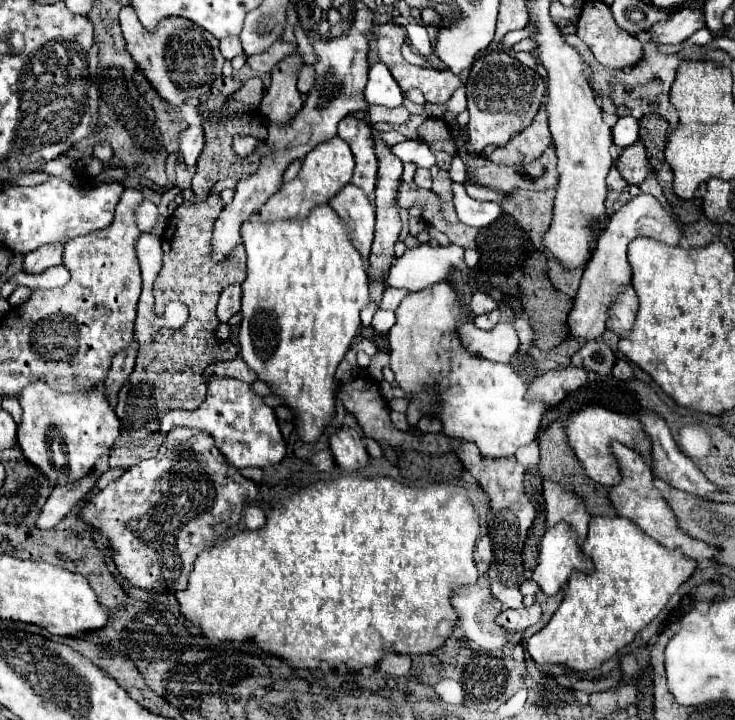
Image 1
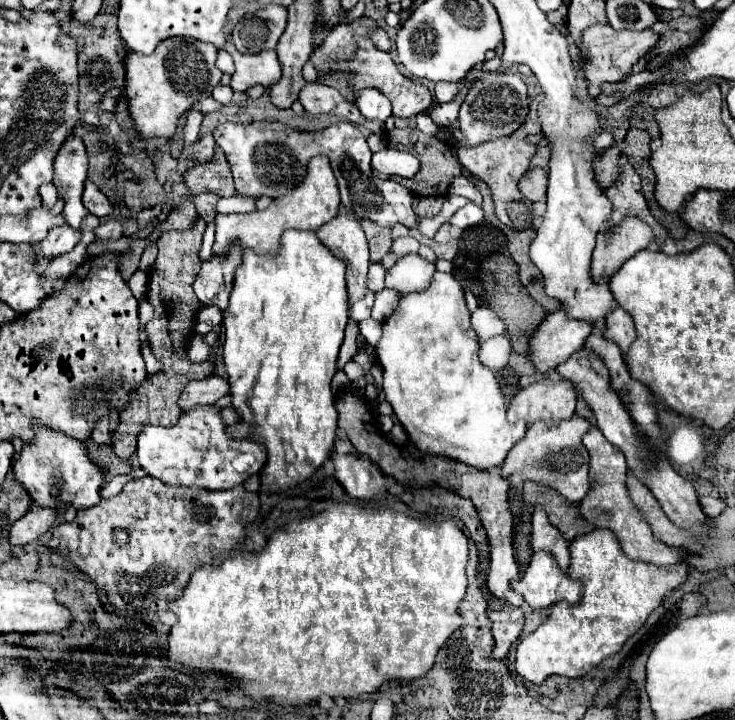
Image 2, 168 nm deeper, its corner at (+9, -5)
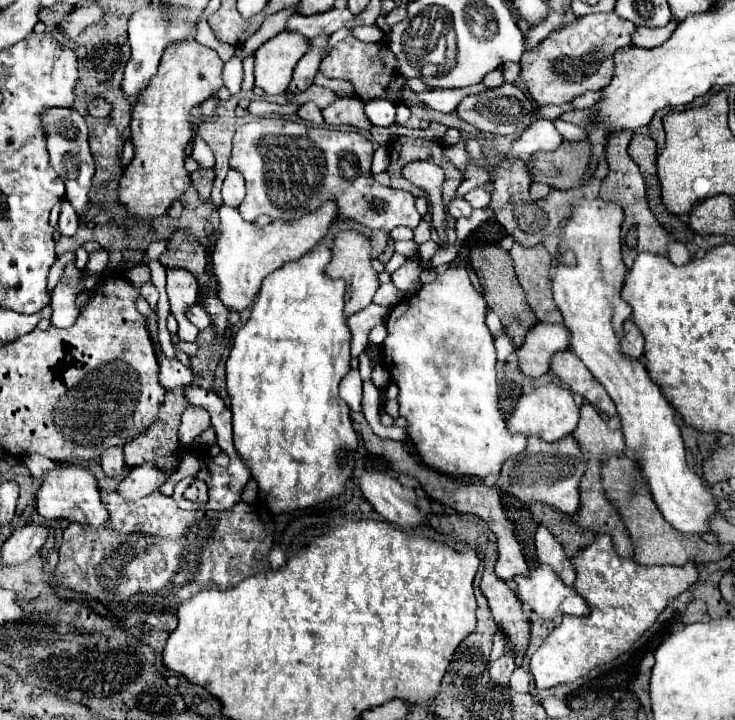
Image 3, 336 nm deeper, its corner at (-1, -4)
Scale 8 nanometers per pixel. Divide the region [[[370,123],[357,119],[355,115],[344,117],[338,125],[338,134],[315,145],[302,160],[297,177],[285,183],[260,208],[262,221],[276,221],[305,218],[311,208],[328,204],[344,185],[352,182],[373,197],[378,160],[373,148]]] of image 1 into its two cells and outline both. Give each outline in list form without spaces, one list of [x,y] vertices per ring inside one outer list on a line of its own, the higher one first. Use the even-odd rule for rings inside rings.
[[[355,115],[344,117],[338,125],[338,134],[349,144],[353,152],[355,169],[352,183],[363,189],[364,193],[373,197],[378,160],[374,152],[370,123],[357,119]]]
[[[339,134],[315,145],[302,160],[302,167],[297,177],[285,183],[260,208],[262,221],[276,221],[305,218],[311,208],[328,204],[344,185],[352,182],[355,169],[353,152],[349,144]]]

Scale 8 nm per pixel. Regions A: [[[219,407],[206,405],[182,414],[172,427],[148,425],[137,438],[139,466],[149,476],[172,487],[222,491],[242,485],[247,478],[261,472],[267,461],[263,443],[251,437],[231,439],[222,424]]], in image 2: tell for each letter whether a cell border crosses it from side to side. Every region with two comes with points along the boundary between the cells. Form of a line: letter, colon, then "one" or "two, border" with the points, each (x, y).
A: one

